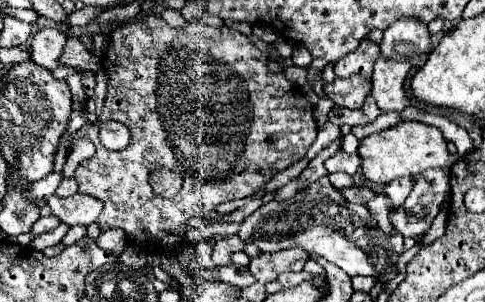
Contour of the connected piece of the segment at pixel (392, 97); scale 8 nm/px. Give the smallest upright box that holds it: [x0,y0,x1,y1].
[372,58,412,112]

